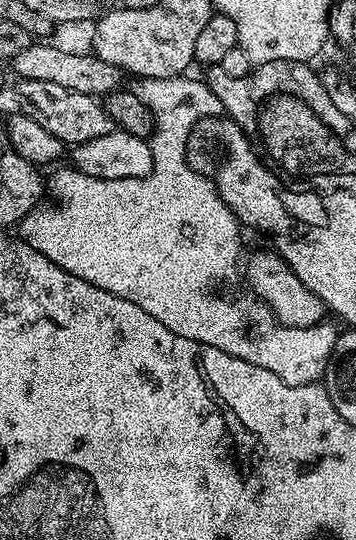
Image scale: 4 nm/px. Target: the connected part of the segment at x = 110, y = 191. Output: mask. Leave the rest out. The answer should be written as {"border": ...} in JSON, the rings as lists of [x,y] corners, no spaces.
{"border":[[[184,74],[181,76],[170,76],[169,78],[157,78],[156,80],[140,79],[136,83],[139,85],[134,85],[133,91],[135,96],[141,98],[141,102],[145,102],[145,106],[149,106],[149,110],[153,114],[157,125],[149,137],[151,153],[155,159],[155,165],[152,166],[149,175],[139,178],[102,180],[101,178],[86,176],[74,170],[59,172],[52,180],[49,180],[50,195],[52,192],[55,195],[56,202],[59,204],[53,205],[52,208],[43,208],[44,206],[32,208],[30,214],[24,220],[19,221],[17,225],[18,235],[29,246],[33,246],[33,250],[45,254],[45,258],[49,258],[49,262],[57,262],[57,266],[61,266],[69,274],[73,274],[77,278],[85,278],[85,282],[89,282],[101,290],[109,290],[109,294],[113,294],[117,298],[125,298],[129,302],[133,302],[133,306],[141,306],[141,310],[145,310],[145,314],[157,318],[157,322],[161,322],[161,326],[173,330],[173,334],[181,334],[181,338],[189,338],[193,342],[201,342],[205,346],[213,346],[225,354],[236,356],[245,362],[253,362],[257,366],[261,366],[261,370],[273,370],[273,374],[277,374],[277,378],[281,378],[281,382],[313,384],[322,381],[327,370],[327,364],[331,361],[335,343],[338,342],[340,337],[340,333],[338,331],[335,332],[333,325],[327,324],[328,322],[320,322],[308,328],[294,328],[288,324],[280,324],[275,313],[254,294],[246,294],[247,296],[218,296],[215,293],[215,288],[221,287],[226,280],[233,279],[238,272],[240,275],[241,264],[239,268],[239,255],[243,252],[243,240],[239,237],[241,225],[238,218],[235,217],[235,211],[219,196],[219,191],[215,189],[215,183],[208,176],[200,176],[199,173],[194,172],[190,164],[187,163],[189,130],[195,127],[197,121],[203,120],[207,116],[224,115],[221,102],[217,98],[217,94],[213,94],[210,86],[202,79],[190,80],[189,77],[190,75]]]}

